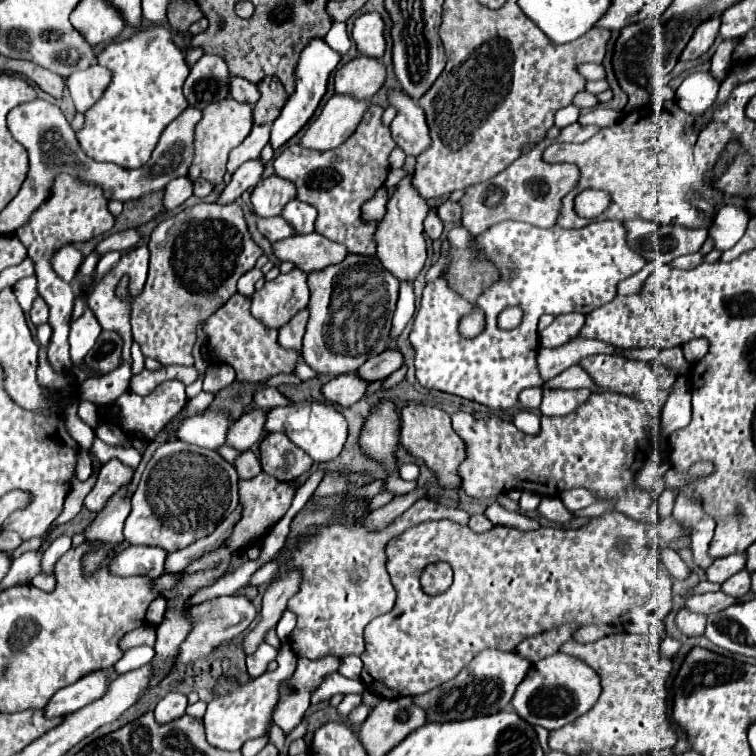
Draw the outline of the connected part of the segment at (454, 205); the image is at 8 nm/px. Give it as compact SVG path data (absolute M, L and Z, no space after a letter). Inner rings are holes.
M445 201L438 207L438 216L442 221L460 222L462 209L458 202Z

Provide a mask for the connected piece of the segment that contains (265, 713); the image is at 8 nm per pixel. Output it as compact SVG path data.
M284 644L278 652L278 668L274 672L264 672L260 678L236 684L228 694L216 696L206 710L204 726L206 726L206 740L224 750L240 750L240 746L250 738L266 736L272 724L272 712L276 704L280 702L280 686L282 682L288 682L288 678L294 674L296 668L296 654Z

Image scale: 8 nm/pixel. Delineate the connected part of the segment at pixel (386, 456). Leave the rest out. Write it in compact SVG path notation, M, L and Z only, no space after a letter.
M384 400L380 402L372 414L366 418L362 436L360 436L360 448L370 456L380 460L386 470L386 490L392 490L396 496L408 494L417 486L416 481L405 481L398 476L398 464L396 464L396 448L398 448L398 416L394 412L394 402Z

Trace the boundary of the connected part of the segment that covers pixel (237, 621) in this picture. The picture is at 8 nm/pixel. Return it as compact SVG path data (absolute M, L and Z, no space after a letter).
M220 596L220 598L214 598L214 600L206 600L202 604L196 604L190 610L190 614L194 618L194 628L188 634L186 642L182 644L182 652L180 652L178 660L174 660L174 666L176 664L188 664L196 658L208 656L220 642L232 640L240 632L244 632L250 626L250 622L256 618L258 612L246 596Z

